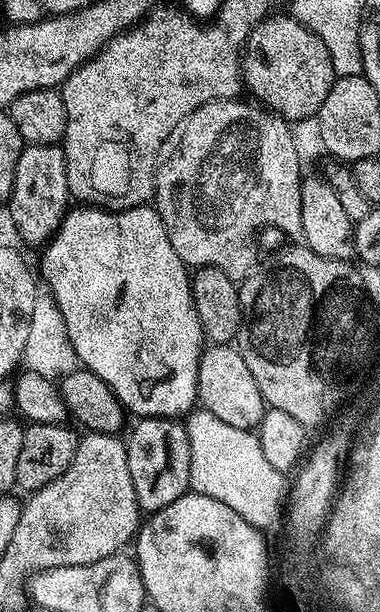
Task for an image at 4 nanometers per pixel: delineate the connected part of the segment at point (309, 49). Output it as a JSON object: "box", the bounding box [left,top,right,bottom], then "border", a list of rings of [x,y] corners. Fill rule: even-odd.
{"box":[243,16,337,124],"border":[[[270,16],[259,26],[255,26],[248,37],[248,43],[244,45],[243,85],[246,87],[247,93],[249,90],[257,98],[255,101],[261,107],[267,108],[273,115],[279,116],[289,123],[295,124],[295,122],[302,121],[303,118],[315,119],[322,108],[322,100],[326,100],[333,82],[337,79],[334,68],[330,64],[330,52],[326,52],[326,44],[322,44],[322,40],[318,40],[318,36],[314,36],[314,32],[310,32],[295,18],[291,16],[276,17]]]}

